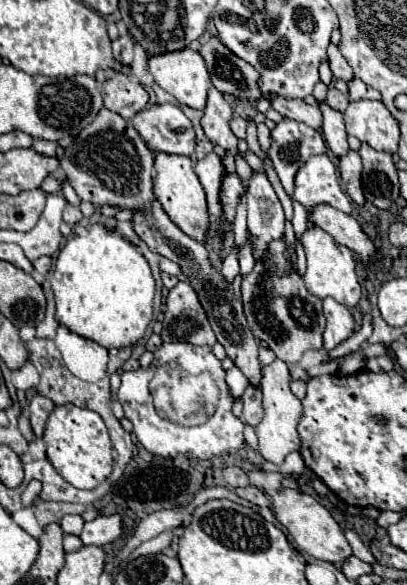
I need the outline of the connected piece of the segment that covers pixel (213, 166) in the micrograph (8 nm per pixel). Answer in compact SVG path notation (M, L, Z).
M207 154L203 160L195 164L195 174L201 180L205 194L207 194L207 204L209 204L209 214L219 220L223 216L223 208L219 208L219 184L223 184L223 162L217 154Z

